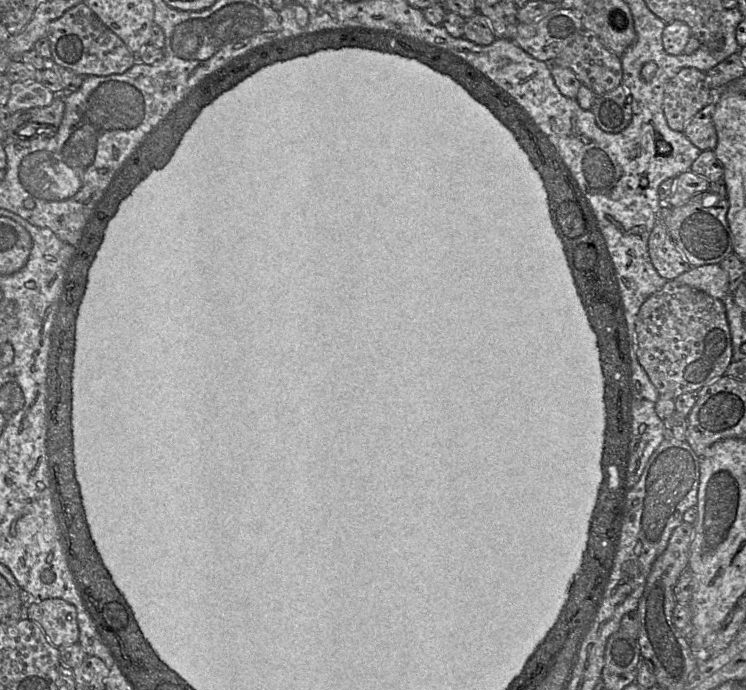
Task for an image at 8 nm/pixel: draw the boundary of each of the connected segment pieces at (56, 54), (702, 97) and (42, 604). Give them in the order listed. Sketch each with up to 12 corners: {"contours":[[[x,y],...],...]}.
{"contours":[[[84,2],[51,22],[49,64],[122,74],[137,56]],[[681,69],[664,88],[669,127],[687,123],[715,97],[705,72]],[[29,600],[25,617],[57,648],[78,642],[76,608]]]}

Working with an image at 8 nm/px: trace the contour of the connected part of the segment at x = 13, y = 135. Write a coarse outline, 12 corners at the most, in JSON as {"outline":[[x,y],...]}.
{"outline":[[63,95],[49,106],[13,113],[8,140],[21,139],[25,125],[55,134],[64,110]]}

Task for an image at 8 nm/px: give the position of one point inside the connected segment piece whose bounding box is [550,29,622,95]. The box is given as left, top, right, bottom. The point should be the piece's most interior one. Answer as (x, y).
(597, 67)

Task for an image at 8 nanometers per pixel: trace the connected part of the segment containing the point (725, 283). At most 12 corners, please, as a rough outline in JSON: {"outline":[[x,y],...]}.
{"outline":[[720,264],[692,267],[674,280],[717,299],[729,294]]}

